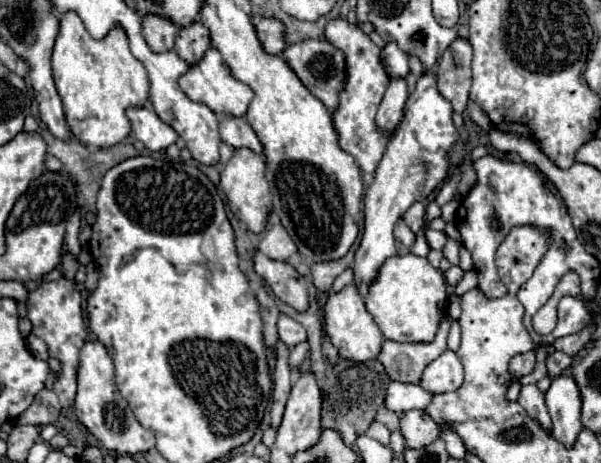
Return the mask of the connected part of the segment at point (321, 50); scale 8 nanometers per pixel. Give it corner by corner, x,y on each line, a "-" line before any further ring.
306,39
306,43
294,43
286,47
282,57
296,71
308,91
312,91
330,111
338,109
338,95
346,81
346,57
342,51
338,51
332,43
326,43
326,39

